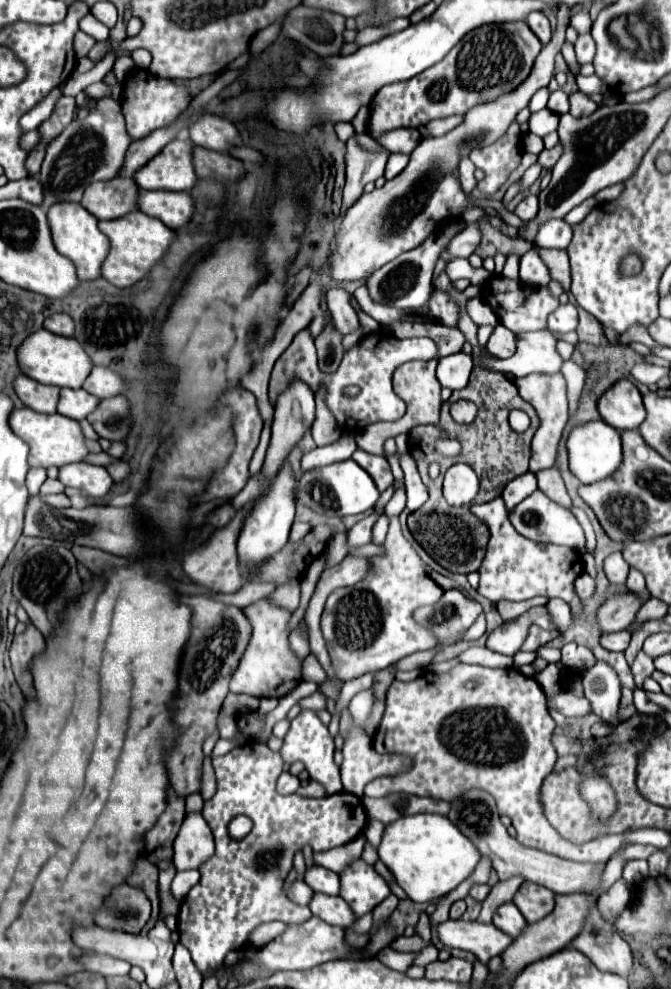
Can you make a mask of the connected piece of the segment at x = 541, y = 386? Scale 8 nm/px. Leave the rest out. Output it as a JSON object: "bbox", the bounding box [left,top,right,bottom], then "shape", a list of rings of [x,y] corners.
{"bbox":[514,374,568,472],"shape":[[[532,374],[532,376],[524,376],[524,378],[516,378],[514,382],[518,386],[520,396],[530,402],[538,416],[540,416],[540,428],[534,434],[532,440],[532,458],[530,458],[530,472],[540,472],[544,468],[552,468],[554,460],[556,460],[556,452],[558,452],[558,442],[562,438],[562,430],[568,422],[568,400],[566,400],[566,382],[564,376],[540,376],[540,374]]]}

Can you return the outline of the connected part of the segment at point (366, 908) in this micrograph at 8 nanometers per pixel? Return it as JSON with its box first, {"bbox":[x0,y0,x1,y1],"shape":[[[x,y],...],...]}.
{"bbox":[340,860,392,916],"shape":[[[362,860],[352,862],[340,874],[340,884],[340,896],[358,916],[372,912],[384,898],[392,894],[386,880]]]}

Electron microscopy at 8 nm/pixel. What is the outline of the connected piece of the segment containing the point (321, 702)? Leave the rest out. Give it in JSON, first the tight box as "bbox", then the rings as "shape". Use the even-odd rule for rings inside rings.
{"bbox":[298,690,326,710],"shape":[[[320,690],[314,692],[312,696],[300,700],[298,704],[300,704],[300,708],[312,708],[312,710],[322,710],[322,708],[326,708],[326,700],[324,700],[324,694],[322,694]]]}

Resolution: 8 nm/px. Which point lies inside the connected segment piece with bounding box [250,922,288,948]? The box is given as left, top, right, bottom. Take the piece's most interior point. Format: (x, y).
(263, 934)

